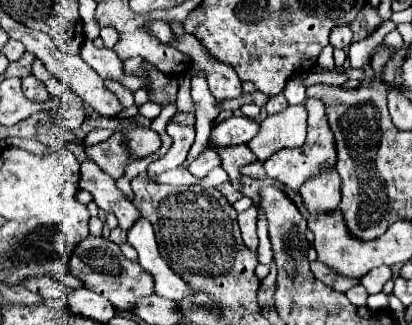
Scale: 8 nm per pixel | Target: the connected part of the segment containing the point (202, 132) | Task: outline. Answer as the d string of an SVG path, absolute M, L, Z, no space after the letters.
M194 74L192 78L192 102L194 102L194 116L196 116L196 140L188 152L186 162L180 166L184 170L188 170L190 162L206 148L208 138L210 138L210 122L214 116L220 114L220 110L216 108L216 100L210 94L208 86L206 86L206 78L202 74Z

